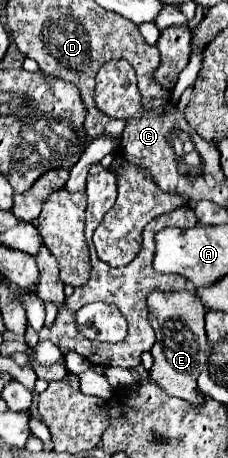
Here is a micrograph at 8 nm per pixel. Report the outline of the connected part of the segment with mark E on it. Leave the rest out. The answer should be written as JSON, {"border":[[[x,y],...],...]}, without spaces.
{"border":[[[154,289],[148,293],[148,321],[156,333],[154,367],[148,373],[148,379],[160,383],[160,387],[168,395],[180,397],[192,405],[200,405],[204,399],[208,399],[208,395],[200,393],[196,385],[196,379],[206,369],[208,361],[204,313],[204,305],[196,297],[194,289],[182,289],[172,293]]]}

